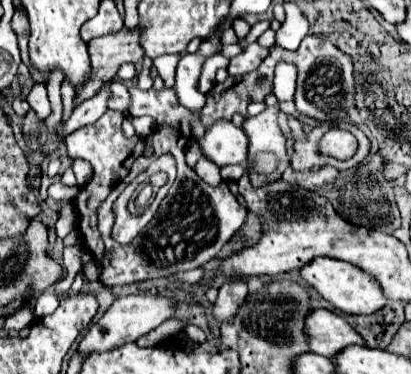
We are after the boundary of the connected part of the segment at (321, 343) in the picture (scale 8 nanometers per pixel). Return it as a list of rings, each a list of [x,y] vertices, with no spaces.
[[[313,309],[305,317],[305,335],[311,351],[333,357],[341,347],[351,343],[363,343],[353,327],[337,313],[327,309]]]

